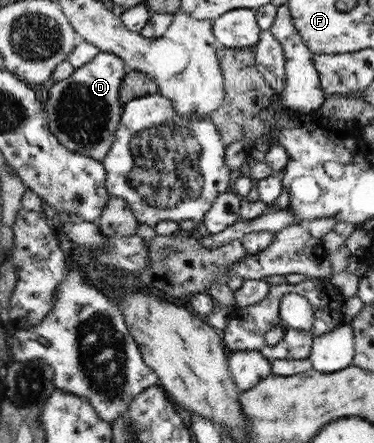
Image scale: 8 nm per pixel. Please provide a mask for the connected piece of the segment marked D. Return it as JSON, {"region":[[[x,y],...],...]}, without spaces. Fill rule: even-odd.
{"region":[[[100,51],[88,64],[76,69],[66,80],[55,82],[48,90],[45,102],[48,128],[68,150],[104,161],[113,148],[121,113],[124,112],[121,86],[127,73],[124,59]]]}

